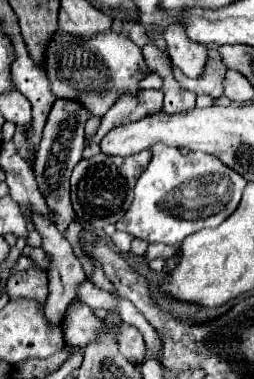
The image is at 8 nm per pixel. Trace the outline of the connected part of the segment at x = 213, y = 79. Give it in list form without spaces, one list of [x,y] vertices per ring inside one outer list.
[[[210,49],[208,53],[208,61],[204,65],[204,71],[194,79],[194,77],[186,77],[184,73],[180,73],[180,69],[176,69],[172,65],[172,73],[174,79],[180,83],[182,89],[188,89],[196,95],[210,95],[210,97],[222,97],[222,77],[224,77],[226,67],[220,61],[218,51]]]

